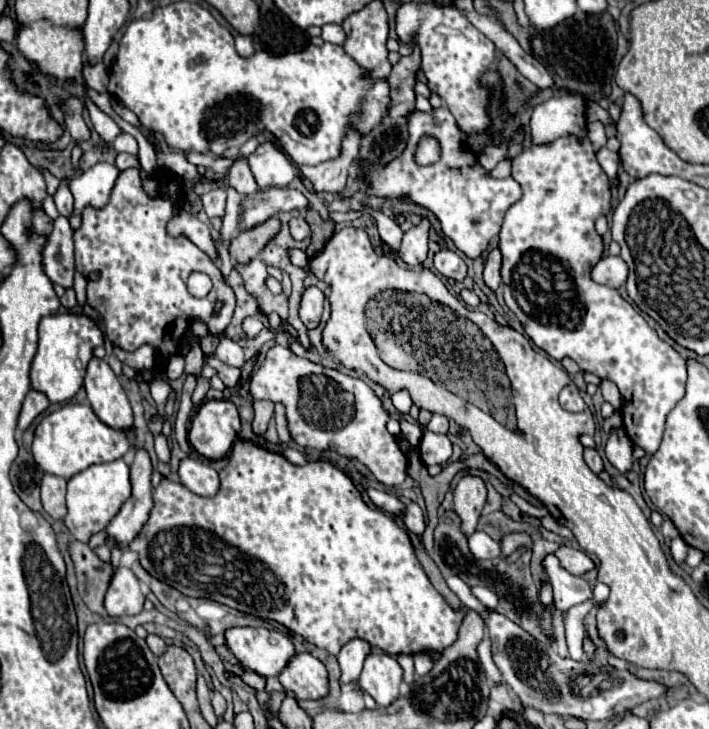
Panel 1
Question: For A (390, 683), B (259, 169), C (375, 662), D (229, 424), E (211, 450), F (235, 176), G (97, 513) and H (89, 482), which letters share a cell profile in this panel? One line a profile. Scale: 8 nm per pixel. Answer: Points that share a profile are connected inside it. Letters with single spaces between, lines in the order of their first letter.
A C
B
D E
F
G H

